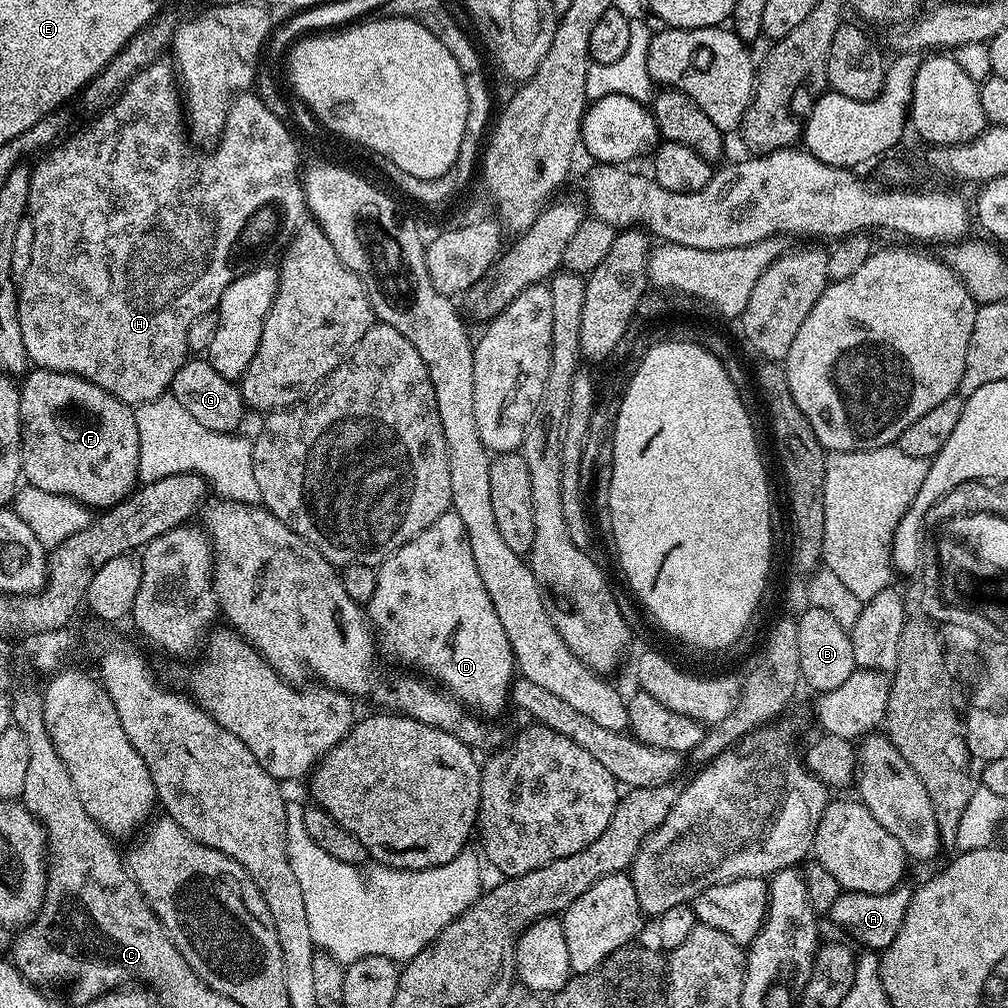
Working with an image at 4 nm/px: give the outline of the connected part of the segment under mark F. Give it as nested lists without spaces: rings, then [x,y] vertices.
[[[33,367],[20,384],[22,414],[22,476],[38,490],[74,498],[89,509],[107,510],[119,504],[137,487],[140,474],[140,435],[133,405],[123,404],[114,394],[94,382],[69,372]]]

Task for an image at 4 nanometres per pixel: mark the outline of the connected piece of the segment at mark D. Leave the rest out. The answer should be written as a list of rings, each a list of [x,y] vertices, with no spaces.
[[[453,510],[443,512],[434,523],[426,526],[426,530],[422,530],[422,534],[418,534],[413,540],[403,544],[392,556],[387,556],[383,564],[376,568],[376,573],[378,574],[378,586],[374,589],[374,598],[370,598],[370,602],[366,605],[366,615],[371,631],[376,637],[379,651],[383,655],[385,652],[386,655],[393,656],[394,659],[401,660],[404,664],[409,664],[412,667],[409,669],[431,678],[445,692],[450,693],[452,697],[460,701],[465,709],[475,710],[480,714],[488,714],[484,712],[500,712],[504,707],[509,707],[514,677],[518,672],[516,659],[512,653],[510,642],[506,638],[506,630],[502,630],[502,621],[498,619],[498,614],[494,610],[494,603],[490,600],[490,594],[486,592],[481,575],[478,574],[478,569],[474,566],[474,557],[470,552],[466,527],[462,524],[458,514]]]

